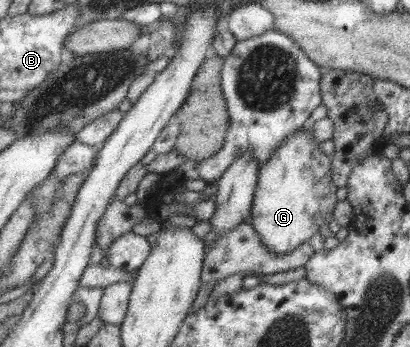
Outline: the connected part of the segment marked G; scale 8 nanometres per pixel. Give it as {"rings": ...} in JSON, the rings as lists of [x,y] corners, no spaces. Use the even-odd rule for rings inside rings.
{"rings":[[[304,128],[284,140],[273,156],[263,166],[259,166],[257,184],[251,201],[249,224],[259,237],[260,243],[273,254],[285,256],[300,244],[308,241],[320,226],[327,225],[332,219],[336,186],[331,180],[330,157],[319,150],[319,142],[315,142]]]}

